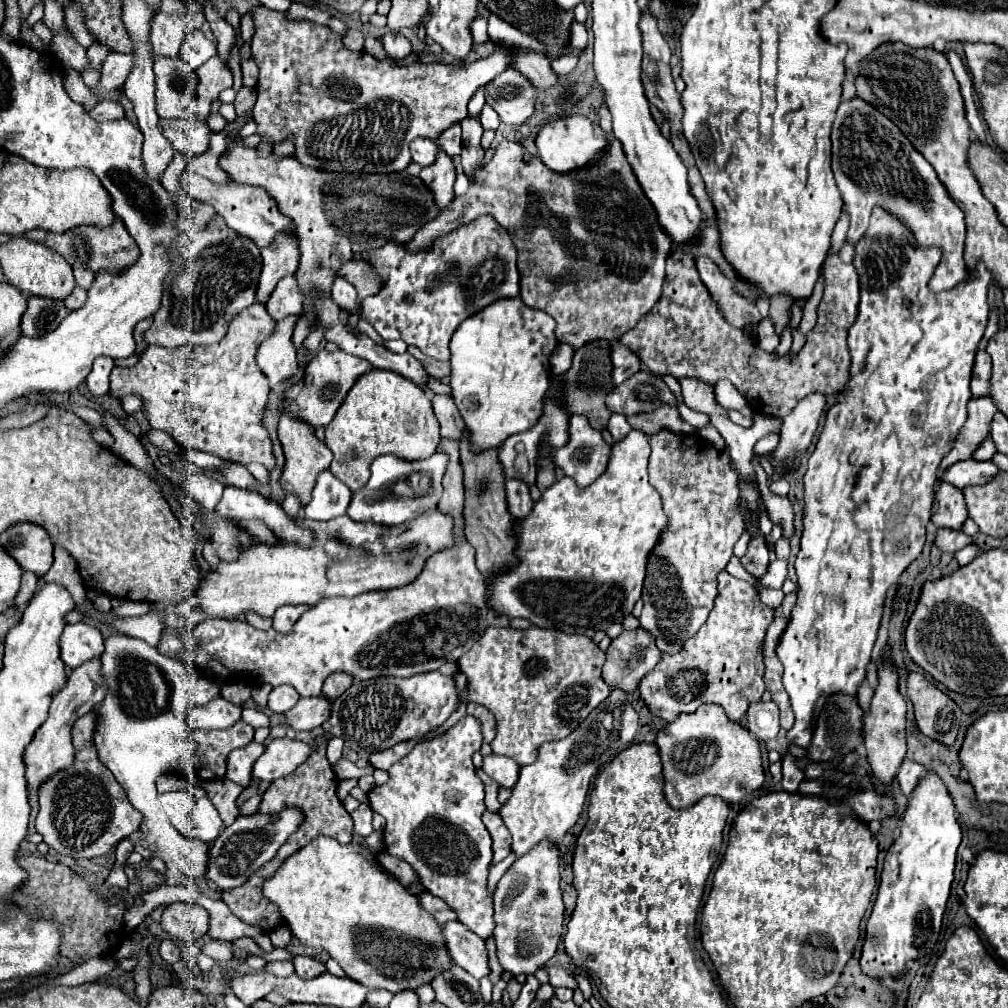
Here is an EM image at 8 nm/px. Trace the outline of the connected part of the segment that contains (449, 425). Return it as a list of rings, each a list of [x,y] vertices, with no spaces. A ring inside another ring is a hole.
[[[437,394],[433,396],[433,412],[441,426],[441,436],[459,440],[463,434],[463,420],[457,412],[457,406],[453,404],[453,398],[449,394]]]

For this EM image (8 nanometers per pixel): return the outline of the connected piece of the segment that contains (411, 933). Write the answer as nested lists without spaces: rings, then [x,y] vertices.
[[[319,836],[281,864],[275,876],[265,882],[263,896],[279,906],[293,936],[307,946],[325,948],[345,970],[347,978],[371,990],[383,988],[393,994],[417,990],[423,984],[431,984],[433,978],[447,972],[453,964],[447,952],[443,926],[421,906],[415,894],[385,872],[377,864],[375,854],[361,844],[339,844],[329,836]]]

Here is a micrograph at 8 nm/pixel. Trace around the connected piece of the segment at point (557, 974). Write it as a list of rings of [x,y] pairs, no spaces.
[[[549,966],[547,970],[549,970],[549,978],[551,978],[549,982],[551,982],[551,986],[567,986],[567,988],[571,988],[571,990],[577,988],[577,980],[575,980],[565,968]]]

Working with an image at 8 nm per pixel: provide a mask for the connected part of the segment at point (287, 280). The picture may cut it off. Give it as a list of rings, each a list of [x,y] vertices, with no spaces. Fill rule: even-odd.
[[[285,276],[277,282],[265,308],[273,320],[283,320],[291,314],[303,312],[303,294],[299,290],[295,276]]]

